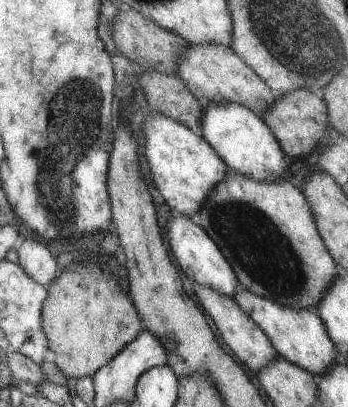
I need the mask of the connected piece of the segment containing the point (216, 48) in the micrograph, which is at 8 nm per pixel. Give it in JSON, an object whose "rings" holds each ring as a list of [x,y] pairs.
{"rings":[[[190,44],[182,56],[179,75],[201,100],[221,104],[235,102],[262,114],[277,101],[277,94],[266,81],[231,46],[221,44]]]}

